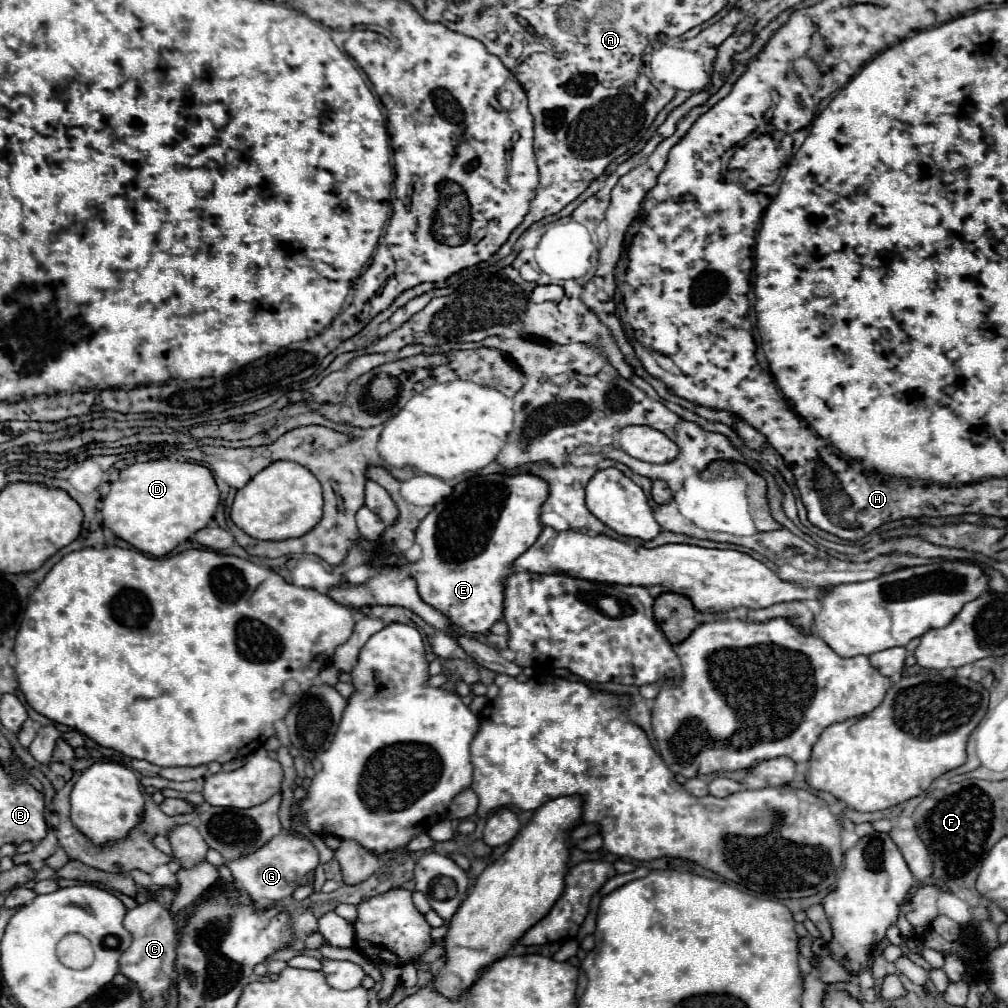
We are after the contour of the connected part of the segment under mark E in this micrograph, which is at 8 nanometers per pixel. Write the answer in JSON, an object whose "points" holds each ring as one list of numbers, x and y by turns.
{"points":[[495,473,495,475,487,475,487,477,473,477,469,481,463,481,459,485,455,485,453,493,449,495,449,499,445,499,443,503,439,503,417,527,415,531,415,543,421,547,421,559,417,559,415,563,409,563,409,573,411,577,417,581,417,591,419,597,431,605,433,609,437,609,439,613,443,613,453,625,459,625,463,633,479,633,479,635,489,635,489,629,497,623,503,621,503,611,505,611,505,579,513,573,513,563,517,561,519,555,523,555,539,537,539,533,543,531,541,523,539,523,539,513,541,513,541,505,547,499,547,483,535,475,503,475,503,473]]}

